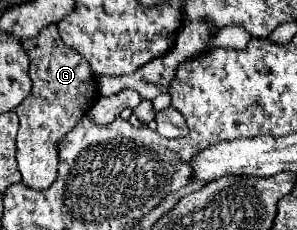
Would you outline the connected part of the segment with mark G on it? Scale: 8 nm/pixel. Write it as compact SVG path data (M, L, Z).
M52 24L44 28L38 36L22 40L30 56L28 76L32 80L32 90L22 104L18 104L16 114L20 118L20 130L16 138L18 146L18 170L22 174L22 184L34 190L46 190L56 180L58 168L58 140L74 128L84 112L98 100L98 84L90 72L84 56L68 48L58 36L58 28Z

